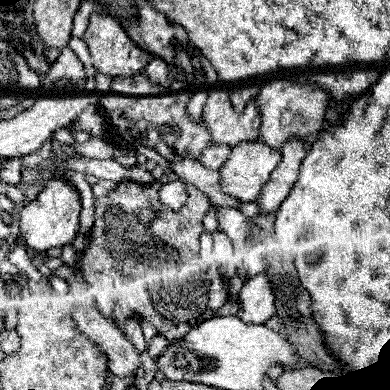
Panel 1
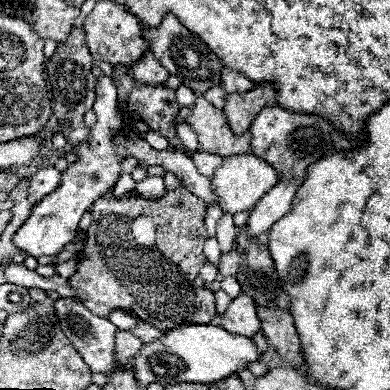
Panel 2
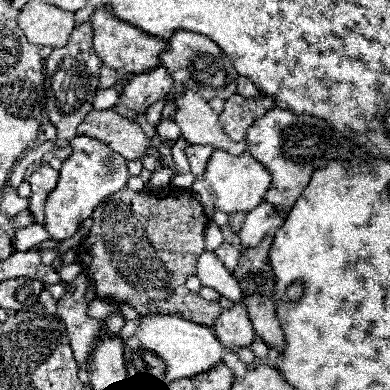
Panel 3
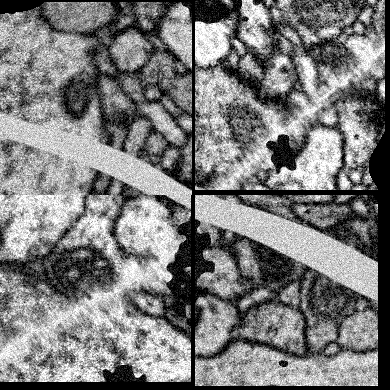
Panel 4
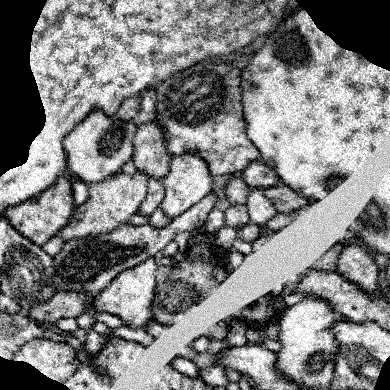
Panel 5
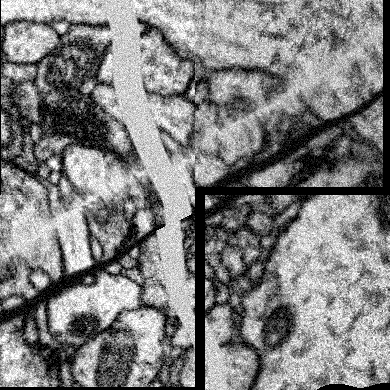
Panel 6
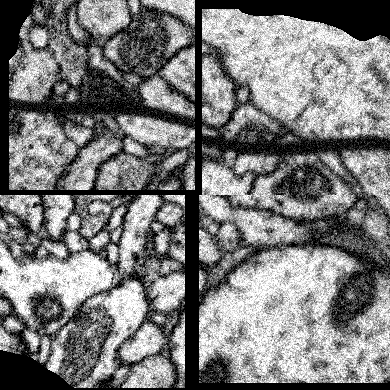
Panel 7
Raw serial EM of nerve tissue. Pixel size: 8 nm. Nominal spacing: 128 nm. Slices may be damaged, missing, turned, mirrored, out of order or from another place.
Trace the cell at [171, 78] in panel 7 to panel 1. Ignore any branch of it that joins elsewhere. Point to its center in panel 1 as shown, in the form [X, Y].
[114, 54]

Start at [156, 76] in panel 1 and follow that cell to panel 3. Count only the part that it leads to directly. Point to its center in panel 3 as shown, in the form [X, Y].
[144, 89]

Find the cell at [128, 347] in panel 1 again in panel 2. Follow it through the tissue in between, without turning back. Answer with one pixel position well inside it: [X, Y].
[93, 336]

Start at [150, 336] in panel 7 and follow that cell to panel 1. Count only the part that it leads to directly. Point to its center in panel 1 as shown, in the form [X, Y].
[258, 304]

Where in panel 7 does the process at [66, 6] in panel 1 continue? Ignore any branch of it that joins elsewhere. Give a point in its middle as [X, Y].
[100, 15]

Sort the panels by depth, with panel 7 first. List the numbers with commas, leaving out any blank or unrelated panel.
7, 6, 5, 4, 3, 2, 1

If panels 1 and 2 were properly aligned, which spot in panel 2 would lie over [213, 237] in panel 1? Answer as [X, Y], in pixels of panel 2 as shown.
[217, 249]

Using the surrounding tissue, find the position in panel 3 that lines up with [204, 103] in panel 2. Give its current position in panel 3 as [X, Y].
[209, 104]

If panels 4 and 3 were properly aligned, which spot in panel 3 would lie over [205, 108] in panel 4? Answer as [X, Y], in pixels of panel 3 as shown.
[163, 263]

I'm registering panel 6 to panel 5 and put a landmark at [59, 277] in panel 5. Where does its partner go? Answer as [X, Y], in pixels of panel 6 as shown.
[74, 107]

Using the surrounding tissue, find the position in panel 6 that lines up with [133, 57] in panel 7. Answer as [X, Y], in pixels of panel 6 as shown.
[69, 67]

